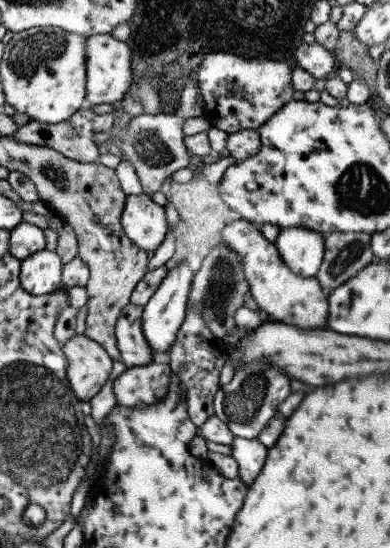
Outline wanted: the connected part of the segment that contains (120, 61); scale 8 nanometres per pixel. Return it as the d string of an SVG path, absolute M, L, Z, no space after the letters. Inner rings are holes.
M110 34L87 36L84 42L85 101L86 106L114 104L129 92L132 79L130 50L125 42L114 39Z

